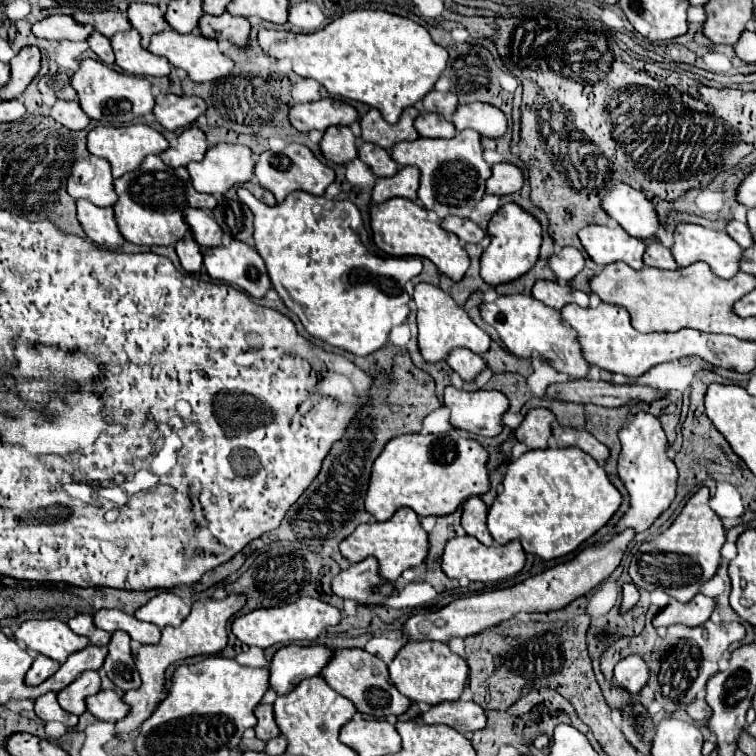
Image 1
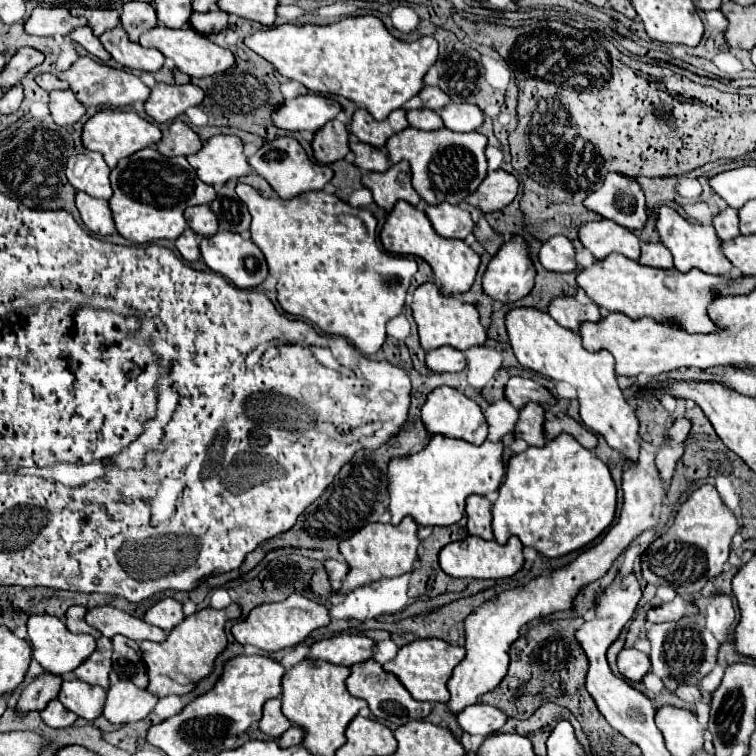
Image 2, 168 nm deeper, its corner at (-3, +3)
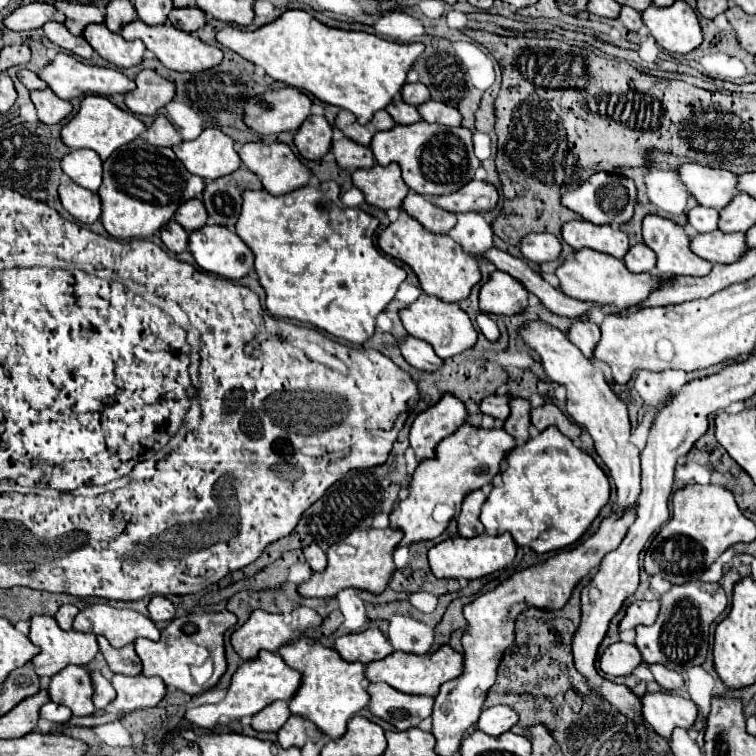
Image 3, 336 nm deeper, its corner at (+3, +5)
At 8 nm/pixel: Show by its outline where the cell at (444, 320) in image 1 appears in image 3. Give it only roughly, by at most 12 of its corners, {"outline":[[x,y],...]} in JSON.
{"outline":[[418,296],[400,310],[410,336],[444,360],[472,348],[478,332],[458,304]]}

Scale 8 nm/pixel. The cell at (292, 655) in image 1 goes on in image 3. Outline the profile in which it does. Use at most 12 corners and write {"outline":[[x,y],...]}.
{"outline":[[378,628],[336,638],[346,662],[370,664],[392,652]]}

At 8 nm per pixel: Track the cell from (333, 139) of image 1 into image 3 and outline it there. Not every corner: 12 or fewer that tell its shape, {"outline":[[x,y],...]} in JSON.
{"outline":[[308,116],[294,136],[302,158],[320,160],[332,148],[326,116]]}

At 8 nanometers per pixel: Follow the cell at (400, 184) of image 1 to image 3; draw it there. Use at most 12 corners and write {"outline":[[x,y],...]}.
{"outline":[[396,162],[352,172],[366,202],[400,208],[410,188]]}

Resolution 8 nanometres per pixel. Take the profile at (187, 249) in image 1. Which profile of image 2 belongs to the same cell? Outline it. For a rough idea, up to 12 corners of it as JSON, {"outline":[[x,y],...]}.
{"outline":[[190,228],[178,236],[176,248],[188,262],[200,258],[198,238]]}

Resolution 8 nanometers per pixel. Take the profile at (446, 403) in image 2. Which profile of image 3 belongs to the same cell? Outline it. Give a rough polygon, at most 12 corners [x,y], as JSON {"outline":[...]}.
{"outline":[[454,394],[420,412],[410,430],[418,460],[468,422]]}

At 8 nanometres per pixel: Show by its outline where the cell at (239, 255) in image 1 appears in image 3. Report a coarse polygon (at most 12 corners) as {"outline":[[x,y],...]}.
{"outline":[[224,226],[190,234],[196,264],[228,280],[254,270],[252,250]]}

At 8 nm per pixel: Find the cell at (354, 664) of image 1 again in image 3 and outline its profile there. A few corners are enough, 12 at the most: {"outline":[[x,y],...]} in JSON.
{"outline":[[368,684],[368,710],[398,730],[432,714],[434,698]]}

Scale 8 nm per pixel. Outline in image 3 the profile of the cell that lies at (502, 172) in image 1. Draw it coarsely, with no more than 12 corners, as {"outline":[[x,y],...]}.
{"outline":[[472,180],[458,192],[434,198],[456,214],[488,212],[498,202],[496,186]]}

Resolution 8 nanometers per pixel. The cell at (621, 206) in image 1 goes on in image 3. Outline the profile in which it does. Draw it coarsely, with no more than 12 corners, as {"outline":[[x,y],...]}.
{"outline":[[596,172],[564,194],[564,206],[592,224],[632,220],[636,186]]}

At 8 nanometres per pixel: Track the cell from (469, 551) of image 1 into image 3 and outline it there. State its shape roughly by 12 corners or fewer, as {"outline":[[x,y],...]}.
{"outline":[[510,534],[456,536],[428,550],[436,578],[484,578],[512,564]]}

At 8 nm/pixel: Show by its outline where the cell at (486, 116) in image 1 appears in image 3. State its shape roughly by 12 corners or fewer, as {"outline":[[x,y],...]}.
{"outline":[[442,102],[420,104],[426,122],[460,126],[462,114]]}

